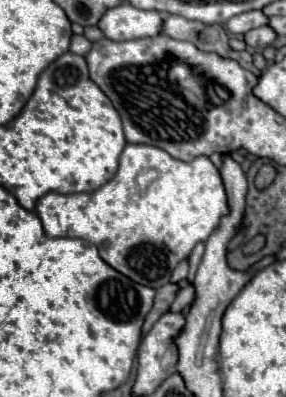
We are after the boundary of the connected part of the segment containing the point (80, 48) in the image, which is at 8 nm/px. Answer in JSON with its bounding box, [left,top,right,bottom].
[69,36,91,56]

